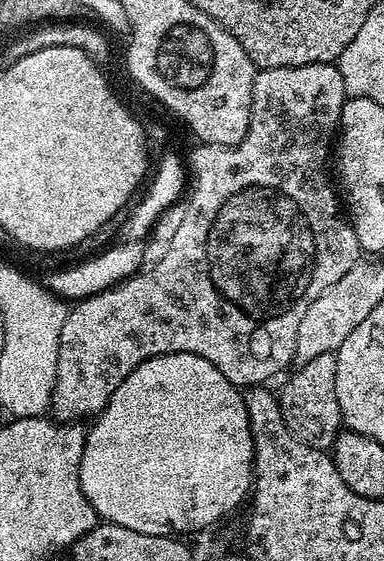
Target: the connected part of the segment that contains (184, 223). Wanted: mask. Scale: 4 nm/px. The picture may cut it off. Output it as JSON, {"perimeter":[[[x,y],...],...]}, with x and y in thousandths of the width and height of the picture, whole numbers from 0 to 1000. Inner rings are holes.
{"perimeter":[[[872,112],[799,114],[763,121],[680,121],[669,127],[641,246],[630,246],[630,253],[612,257],[607,264],[513,255],[510,266],[484,278],[490,308],[477,349],[443,365],[398,401],[375,437],[375,465],[365,478],[292,513],[201,535],[180,547],[172,574],[161,574],[161,602],[151,602],[151,660],[130,722],[133,740],[143,747],[159,752],[208,752],[221,747],[216,742],[247,743],[281,722],[297,695],[318,688],[323,676],[362,649],[404,635],[492,627],[516,638],[536,638],[536,645],[578,660],[599,683],[617,688],[688,684],[706,670],[724,668],[750,647],[758,651],[768,643],[776,579],[786,576],[807,538],[818,538],[818,531],[828,531],[828,524],[839,524],[849,510],[870,510],[870,503],[880,503],[880,496],[891,496],[891,488],[922,476],[943,456],[938,433],[917,408],[917,394],[891,369],[888,351],[867,323],[865,328],[854,323],[859,273],[870,264],[870,244],[885,225],[898,176],[896,141]]]}

